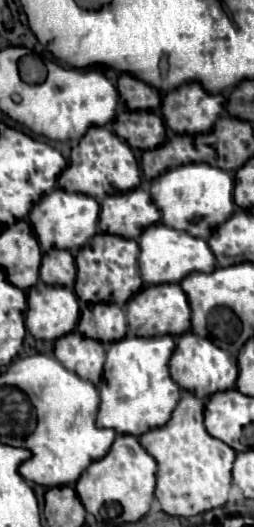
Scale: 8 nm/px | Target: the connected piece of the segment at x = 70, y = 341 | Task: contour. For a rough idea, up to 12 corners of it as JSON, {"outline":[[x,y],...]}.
{"outline":[[70,332],[54,356],[80,378],[100,384],[104,346]]}

